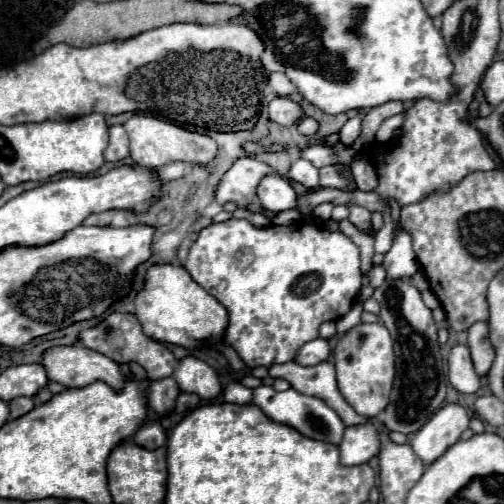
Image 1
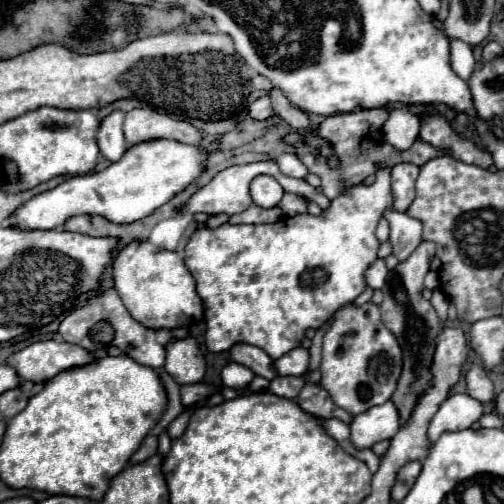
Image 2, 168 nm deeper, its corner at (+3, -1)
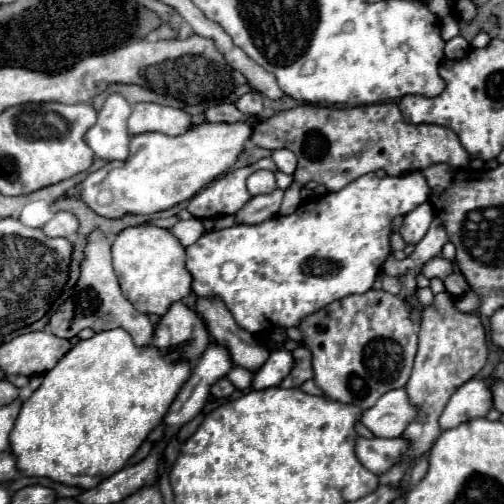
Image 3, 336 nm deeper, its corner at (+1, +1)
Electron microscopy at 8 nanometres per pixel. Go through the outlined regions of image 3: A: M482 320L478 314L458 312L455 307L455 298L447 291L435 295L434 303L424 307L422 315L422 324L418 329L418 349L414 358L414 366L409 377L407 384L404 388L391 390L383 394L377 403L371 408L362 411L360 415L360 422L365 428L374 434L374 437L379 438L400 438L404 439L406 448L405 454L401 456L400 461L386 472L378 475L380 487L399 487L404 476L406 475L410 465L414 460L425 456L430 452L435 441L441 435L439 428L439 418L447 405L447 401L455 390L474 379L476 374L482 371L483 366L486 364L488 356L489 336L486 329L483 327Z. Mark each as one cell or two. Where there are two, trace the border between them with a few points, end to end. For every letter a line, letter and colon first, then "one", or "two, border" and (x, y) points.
A: two, border (404, 388), (406, 396), (415, 409), (415, 415), (402, 430), (400, 437)

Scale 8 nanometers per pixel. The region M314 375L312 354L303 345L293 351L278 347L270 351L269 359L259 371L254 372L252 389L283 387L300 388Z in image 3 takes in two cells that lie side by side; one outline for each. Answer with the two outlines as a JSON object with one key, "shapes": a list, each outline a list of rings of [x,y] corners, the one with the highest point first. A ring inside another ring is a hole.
{"shapes":[[[[299,345],[292,353],[295,364],[291,373],[280,384],[280,387],[284,389],[300,388],[306,380],[312,379],[314,375],[312,354],[309,348]]],[[[282,347],[270,351],[269,359],[252,376],[252,389],[280,387],[283,379],[293,370],[294,364],[292,351]]]]}

